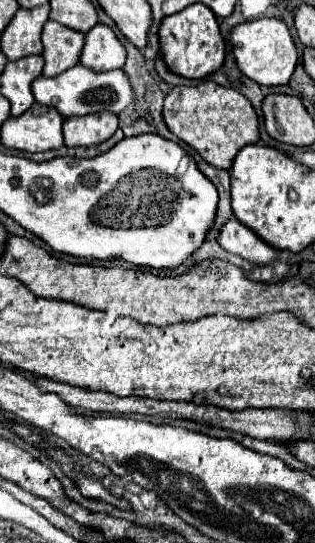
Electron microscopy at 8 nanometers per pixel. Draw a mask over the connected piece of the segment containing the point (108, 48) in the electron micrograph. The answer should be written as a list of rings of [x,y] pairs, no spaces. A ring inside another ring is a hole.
[[[95,24],[85,34],[85,46],[79,62],[95,72],[117,70],[125,64],[125,48],[109,26]]]

